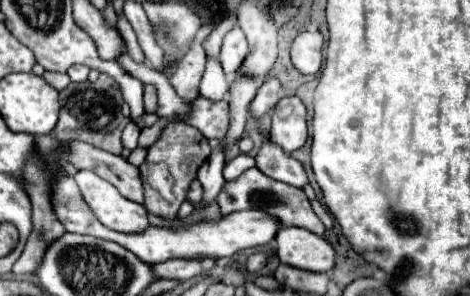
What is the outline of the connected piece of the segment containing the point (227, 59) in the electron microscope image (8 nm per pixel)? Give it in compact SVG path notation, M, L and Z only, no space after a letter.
M240 28L230 30L224 36L224 44L218 56L222 62L222 68L228 68L228 72L238 72L246 54L248 54L248 44L246 44L244 32Z

